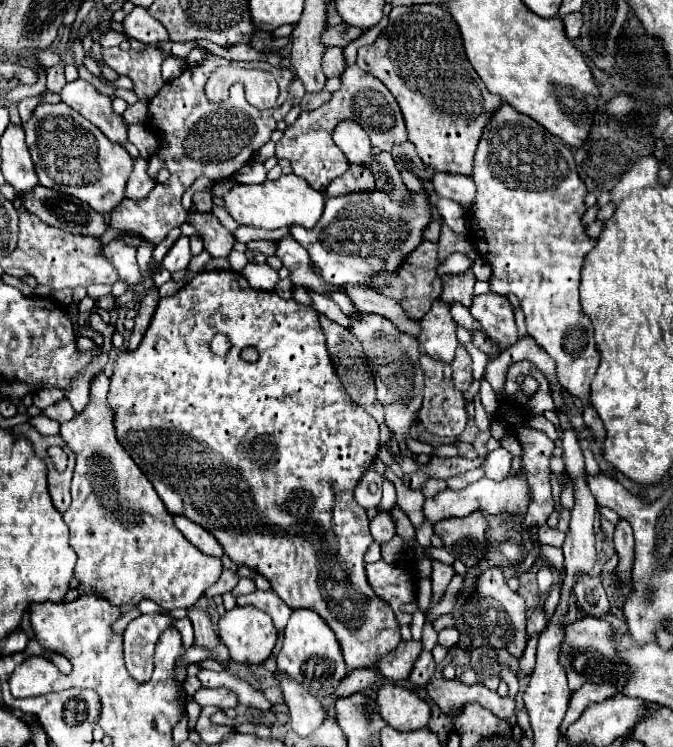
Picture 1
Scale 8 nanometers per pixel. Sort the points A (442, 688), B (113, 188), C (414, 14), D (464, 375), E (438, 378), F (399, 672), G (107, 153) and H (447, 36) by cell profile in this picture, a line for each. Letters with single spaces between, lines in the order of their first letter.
A
B G
C H
D
E
F

